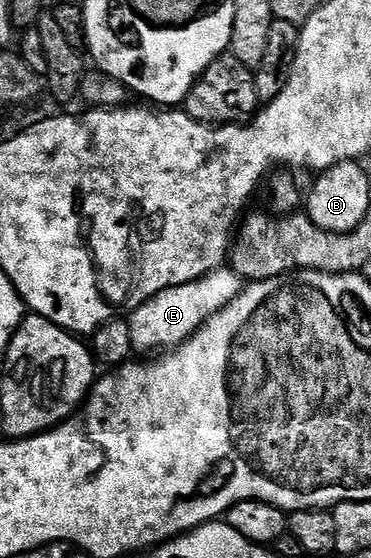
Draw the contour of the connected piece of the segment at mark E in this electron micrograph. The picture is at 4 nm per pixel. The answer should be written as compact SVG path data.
M224 266L212 270L205 278L172 286L153 297L147 305L134 311L131 328L134 335L139 337L140 343L142 340L145 344L159 348L158 350L176 348L192 338L210 316L229 306L231 300L237 298L244 287L244 279L232 267Z

